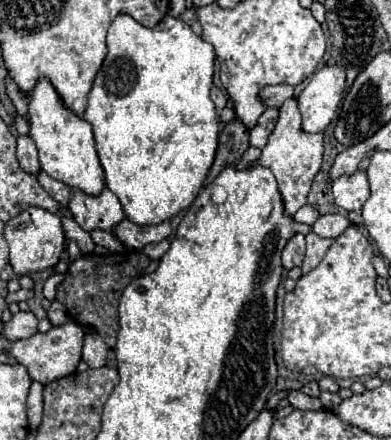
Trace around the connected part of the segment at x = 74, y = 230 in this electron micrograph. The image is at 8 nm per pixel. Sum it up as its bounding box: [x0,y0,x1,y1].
[61,216,95,254]

